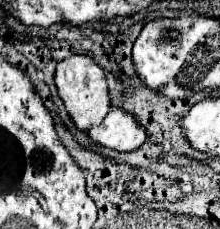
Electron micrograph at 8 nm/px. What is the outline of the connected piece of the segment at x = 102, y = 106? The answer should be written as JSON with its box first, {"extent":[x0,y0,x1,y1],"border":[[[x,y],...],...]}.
{"extent":[55,55,109,129],"border":[[[71,55],[57,63],[55,71],[55,85],[59,91],[59,97],[65,103],[67,113],[73,117],[75,125],[79,129],[91,129],[93,125],[99,125],[109,111],[109,87],[105,79],[105,71],[91,55]]]}

